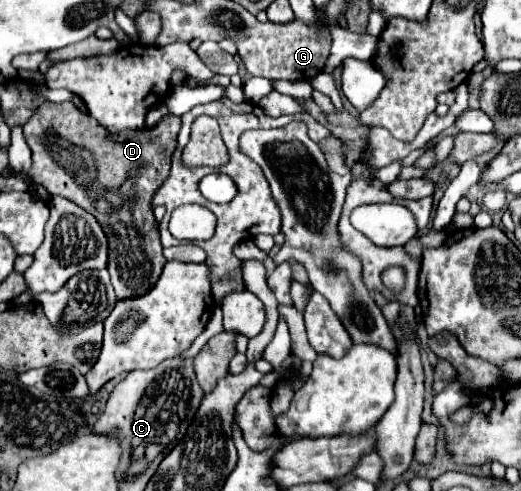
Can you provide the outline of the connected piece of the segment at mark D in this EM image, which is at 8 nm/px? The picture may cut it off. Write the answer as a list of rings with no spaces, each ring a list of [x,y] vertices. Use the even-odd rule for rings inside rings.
[[[73,103],[41,105],[41,109],[37,109],[37,113],[23,127],[27,145],[33,151],[33,167],[29,171],[29,179],[33,183],[43,185],[51,195],[61,195],[77,203],[93,217],[97,217],[97,221],[105,229],[109,237],[107,269],[111,273],[111,283],[119,299],[147,293],[155,285],[165,265],[165,257],[161,253],[163,247],[159,243],[159,231],[155,227],[155,217],[153,209],[149,209],[149,201],[157,191],[157,185],[161,185],[161,181],[165,181],[165,177],[169,175],[171,153],[179,127],[181,127],[179,117],[165,115],[155,127],[145,127],[137,131],[127,129],[113,135],[99,121],[95,121],[87,113],[81,113]]]

